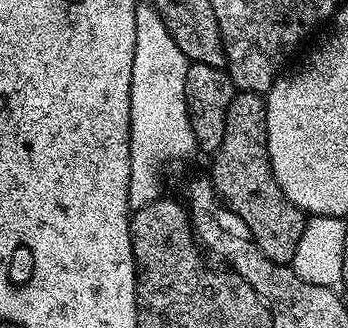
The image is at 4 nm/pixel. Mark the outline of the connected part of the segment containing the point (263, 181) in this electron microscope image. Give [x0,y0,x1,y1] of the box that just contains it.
[211,92,307,264]

